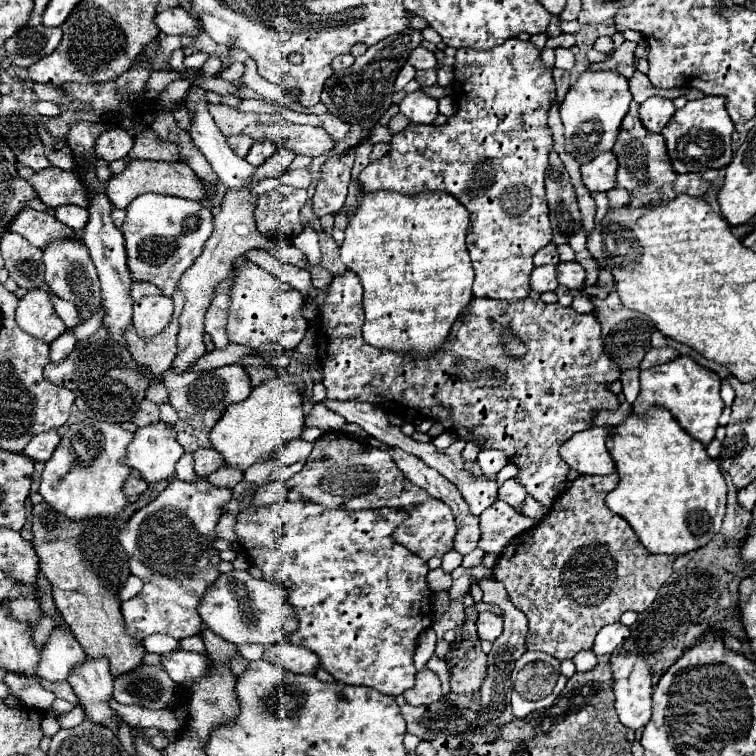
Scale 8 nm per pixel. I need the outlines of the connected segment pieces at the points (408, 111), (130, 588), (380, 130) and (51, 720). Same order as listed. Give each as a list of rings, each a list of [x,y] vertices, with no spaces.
[[[420,90],[406,94],[398,106],[412,124],[432,124],[432,120],[438,116],[438,102]]]
[[[130,576],[130,578],[126,580],[122,592],[120,592],[120,600],[128,600],[128,598],[136,596],[140,590],[142,590],[142,580],[136,578],[136,576]]]
[[[376,126],[370,132],[370,136],[368,136],[368,140],[374,142],[374,144],[378,144],[378,142],[390,142],[390,138],[392,138],[392,134],[390,134],[390,130],[386,126]]]
[[[50,712],[48,718],[42,720],[42,734],[44,736],[54,736],[58,730],[60,730],[60,724],[56,722],[56,716]]]

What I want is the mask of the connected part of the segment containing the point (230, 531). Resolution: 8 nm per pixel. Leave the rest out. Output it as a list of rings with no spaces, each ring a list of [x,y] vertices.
[[[224,512],[218,526],[216,526],[216,536],[234,542],[236,534],[234,534],[234,524],[236,524],[236,516],[232,512]]]

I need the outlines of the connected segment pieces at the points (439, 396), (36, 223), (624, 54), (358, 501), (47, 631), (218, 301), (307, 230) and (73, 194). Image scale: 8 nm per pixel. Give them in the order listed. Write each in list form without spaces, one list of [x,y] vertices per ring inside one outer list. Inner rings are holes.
[[[346,270],[336,274],[330,284],[330,294],[318,310],[318,358],[322,364],[328,398],[334,400],[360,400],[370,402],[388,414],[402,418],[424,420],[432,418],[446,430],[452,430],[458,438],[476,444],[480,450],[502,450],[508,460],[518,468],[516,480],[526,492],[540,504],[550,508],[556,494],[568,482],[568,464],[558,456],[564,440],[580,430],[588,430],[602,410],[616,410],[620,406],[618,396],[610,392],[610,384],[620,378],[620,368],[604,354],[600,324],[592,312],[580,314],[572,306],[544,304],[542,300],[518,300],[502,302],[488,298],[474,298],[460,314],[450,330],[450,336],[442,350],[430,360],[404,358],[400,354],[372,348],[362,338],[364,310],[362,310],[362,286],[354,272]],[[504,328],[522,340],[526,354],[520,358],[508,356],[502,342]]]
[[[32,208],[22,210],[16,220],[10,224],[12,232],[18,232],[24,236],[30,244],[44,250],[50,242],[56,240],[72,240],[76,238],[76,232],[64,224],[60,224],[52,214],[36,212]]]
[[[624,42],[614,54],[612,54],[612,58],[610,60],[606,60],[606,62],[599,63],[591,63],[589,65],[589,69],[592,71],[599,70],[611,70],[614,72],[620,72],[622,76],[626,76],[626,78],[632,78],[632,74],[634,74],[634,66],[632,66],[632,52],[636,50],[636,42]]]
[[[344,432],[322,434],[314,442],[314,450],[310,452],[304,468],[286,484],[288,490],[300,492],[304,500],[312,500],[324,508],[402,508],[406,520],[396,528],[396,532],[392,532],[392,540],[396,540],[396,544],[402,544],[416,556],[424,558],[424,562],[428,562],[432,556],[442,558],[448,550],[452,550],[452,542],[458,528],[450,508],[444,502],[432,498],[422,488],[410,484],[410,480],[404,478],[404,474],[388,452],[372,448],[370,444],[356,440]]]
[[[44,616],[44,622],[42,622],[42,624],[40,624],[40,628],[34,632],[36,636],[32,636],[32,638],[34,638],[34,642],[36,642],[36,646],[38,646],[38,650],[42,650],[42,648],[44,648],[44,644],[46,644],[48,636],[52,634],[52,630],[54,630],[54,622],[52,622],[48,616]]]
[[[224,280],[218,290],[216,290],[216,296],[206,312],[206,320],[204,320],[204,326],[206,326],[206,334],[212,338],[214,346],[216,348],[224,348],[228,346],[228,336],[226,336],[226,316],[228,316],[228,296],[226,296],[226,286],[228,286],[228,280]]]
[[[304,222],[302,234],[296,236],[296,240],[292,244],[296,248],[300,248],[306,256],[306,268],[304,270],[312,270],[312,268],[320,266],[322,252],[320,252],[320,242],[318,242],[318,232],[310,226],[310,222]]]
[[[20,164],[18,172],[24,180],[28,180],[34,186],[36,194],[48,208],[58,208],[64,204],[76,204],[76,206],[88,208],[90,204],[88,188],[86,184],[82,184],[82,178],[76,170],[66,172],[50,166],[42,172],[40,170],[36,172]]]

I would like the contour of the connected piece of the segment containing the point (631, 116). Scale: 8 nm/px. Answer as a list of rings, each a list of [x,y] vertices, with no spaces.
[[[632,102],[626,118],[622,120],[618,140],[614,144],[614,154],[618,158],[618,174],[616,174],[616,188],[626,188],[630,194],[628,208],[640,208],[640,206],[660,206],[672,202],[680,194],[688,194],[694,198],[704,198],[710,182],[702,178],[702,174],[678,174],[674,172],[668,150],[662,134],[648,132],[638,118],[638,104]]]

